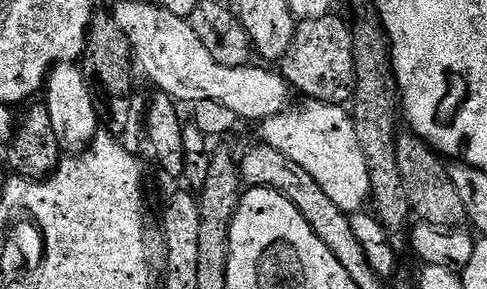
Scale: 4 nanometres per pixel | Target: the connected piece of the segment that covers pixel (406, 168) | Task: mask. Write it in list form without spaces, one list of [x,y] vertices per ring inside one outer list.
[[[404,132],[396,139],[398,148],[398,172],[402,172],[404,191],[408,193],[409,207],[420,222],[428,222],[432,226],[460,228],[466,222],[466,208],[462,208],[462,200],[458,197],[458,188],[448,178],[446,162],[428,143],[411,132]]]

